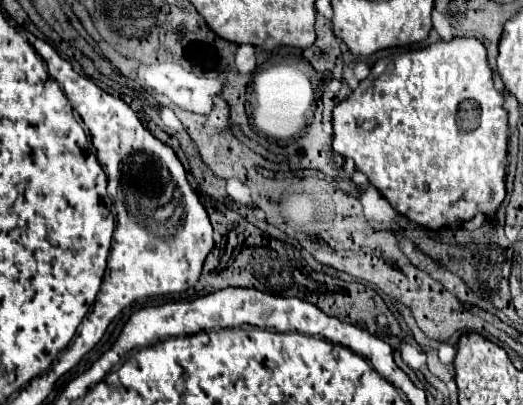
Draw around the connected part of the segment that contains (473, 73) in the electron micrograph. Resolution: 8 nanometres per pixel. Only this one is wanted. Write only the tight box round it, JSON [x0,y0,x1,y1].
[333,37,507,231]

